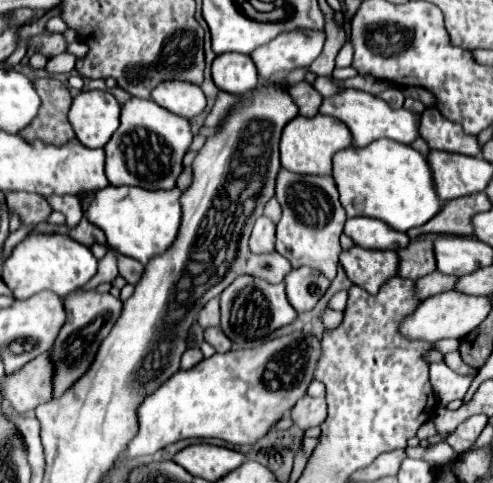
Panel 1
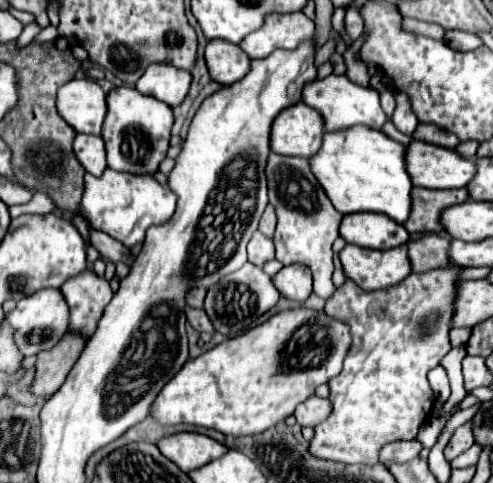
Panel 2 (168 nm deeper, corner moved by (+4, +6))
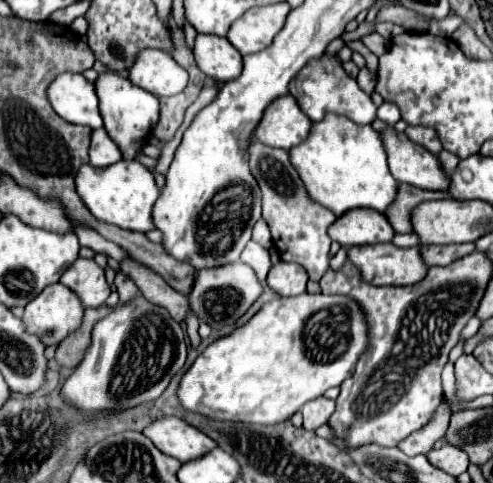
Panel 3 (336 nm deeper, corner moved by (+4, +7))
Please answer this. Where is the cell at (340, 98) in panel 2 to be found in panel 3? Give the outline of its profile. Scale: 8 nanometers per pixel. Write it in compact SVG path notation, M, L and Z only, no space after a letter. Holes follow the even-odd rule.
M326 55L320 61L314 61L312 65L308 65L308 69L302 69L296 75L296 81L292 81L292 89L290 93L296 97L300 109L316 123L322 121L328 113L336 113L336 115L344 115L350 121L358 123L358 125L370 125L376 119L376 105L372 101L372 97L360 89L360 85L356 83L356 79L348 77L346 71L342 69L338 57L328 59Z

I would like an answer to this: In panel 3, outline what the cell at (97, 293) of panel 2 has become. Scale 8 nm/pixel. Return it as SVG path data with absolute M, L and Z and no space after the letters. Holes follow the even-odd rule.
M76 259L60 277L68 289L72 289L84 309L102 307L110 295L110 287L104 279L104 269L94 263L94 259Z

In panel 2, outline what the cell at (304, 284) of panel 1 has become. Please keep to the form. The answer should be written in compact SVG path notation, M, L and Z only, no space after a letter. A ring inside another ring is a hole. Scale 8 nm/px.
M300 264L284 266L278 274L272 276L272 284L284 298L296 302L304 302L312 294L312 274L306 266Z

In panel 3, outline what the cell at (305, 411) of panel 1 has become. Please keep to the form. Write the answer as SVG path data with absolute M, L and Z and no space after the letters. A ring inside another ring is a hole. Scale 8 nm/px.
M318 397L318 399L308 401L308 403L302 407L304 429L314 431L314 429L322 427L332 413L334 413L334 401L326 399L326 397Z

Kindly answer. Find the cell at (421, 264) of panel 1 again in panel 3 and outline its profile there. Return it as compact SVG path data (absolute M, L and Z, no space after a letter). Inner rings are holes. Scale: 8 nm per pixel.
M450 243L450 245L422 245L420 257L428 267L434 265L450 265L456 259L462 259L474 251L474 243Z

